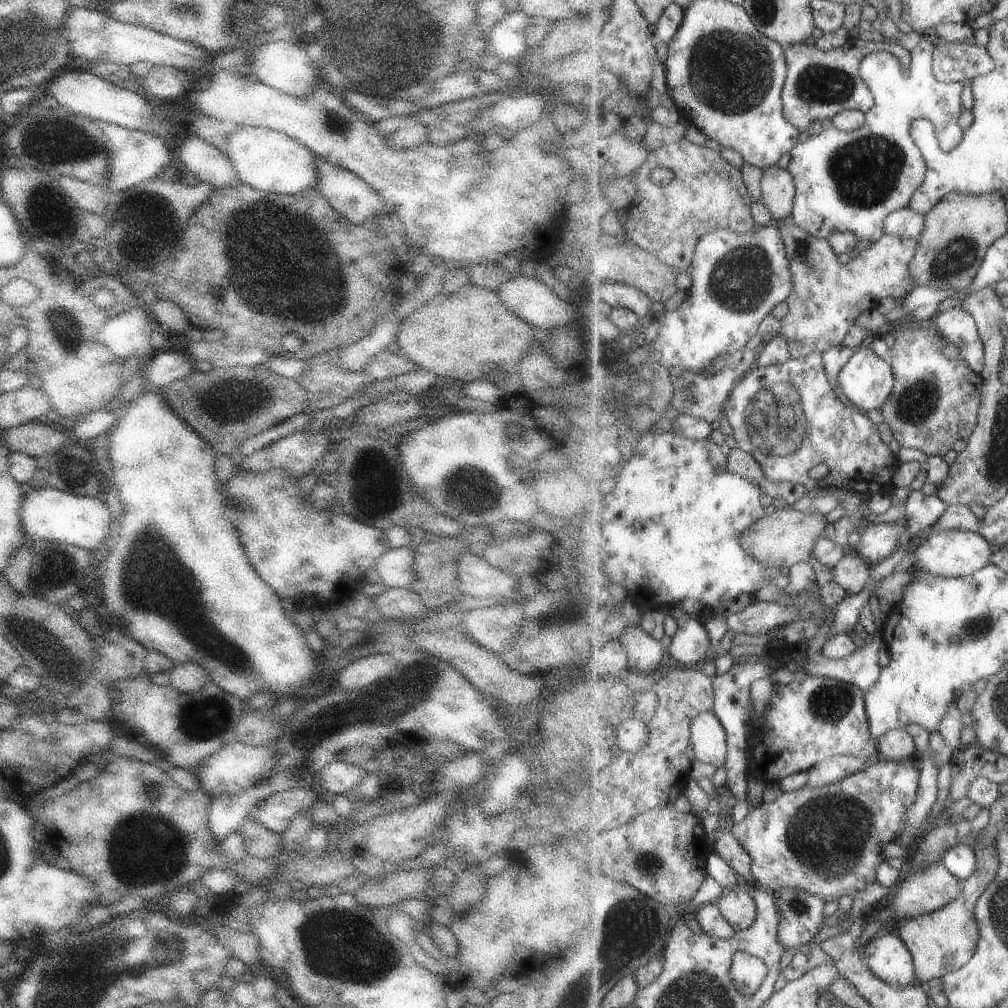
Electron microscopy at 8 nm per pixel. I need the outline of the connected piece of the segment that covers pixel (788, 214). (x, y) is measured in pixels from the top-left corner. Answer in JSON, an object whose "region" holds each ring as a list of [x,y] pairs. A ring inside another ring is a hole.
{"region":[[[779,165],[764,171],[762,200],[772,213],[773,223],[781,224],[792,219],[797,199],[797,186],[792,171]]]}

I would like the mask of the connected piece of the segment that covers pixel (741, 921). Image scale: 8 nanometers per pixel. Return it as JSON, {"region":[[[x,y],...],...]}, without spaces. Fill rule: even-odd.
{"region":[[[744,886],[728,891],[717,903],[737,931],[750,928],[759,918],[760,908],[749,887]]]}

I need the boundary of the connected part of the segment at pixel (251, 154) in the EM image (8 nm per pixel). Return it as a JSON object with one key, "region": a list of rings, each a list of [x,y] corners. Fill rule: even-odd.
{"region":[[[248,124],[237,125],[236,130],[230,134],[227,153],[236,170],[236,176],[240,178],[241,182],[249,184],[252,188],[290,196],[304,192],[308,188],[316,188],[316,184],[318,184],[318,168],[316,168],[312,151],[305,144],[282,131]]]}

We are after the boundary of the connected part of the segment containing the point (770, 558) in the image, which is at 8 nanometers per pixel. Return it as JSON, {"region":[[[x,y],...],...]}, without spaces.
{"region":[[[790,506],[776,509],[773,514],[767,514],[763,519],[760,519],[744,535],[744,548],[747,548],[748,552],[756,557],[756,560],[760,560],[764,564],[778,566],[783,571],[789,571],[795,564],[812,561],[816,544],[824,537],[828,524],[831,522],[824,514],[806,514],[806,512]]]}

